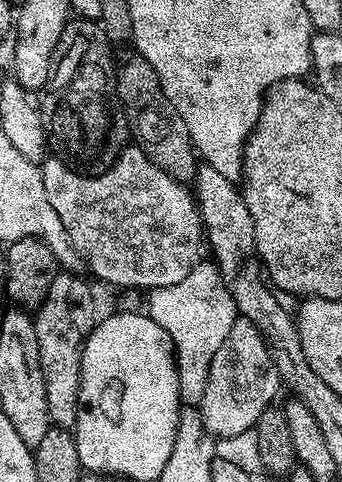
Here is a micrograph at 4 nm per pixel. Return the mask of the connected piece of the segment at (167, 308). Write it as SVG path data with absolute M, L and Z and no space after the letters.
M216 264L207 265L193 269L191 275L180 283L150 289L147 293L147 316L159 323L173 340L182 406L200 406L207 391L211 359L215 359L215 351L223 347L223 339L227 339L239 316L225 277L217 270Z

